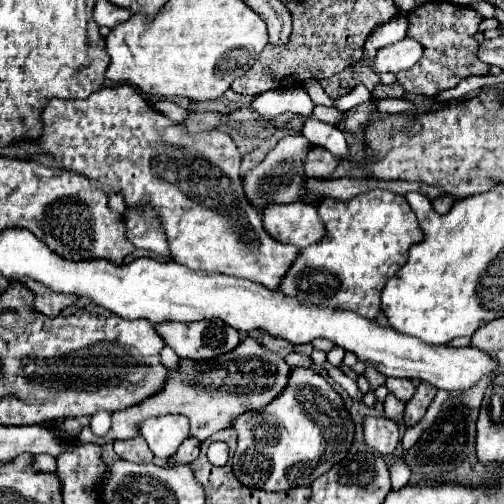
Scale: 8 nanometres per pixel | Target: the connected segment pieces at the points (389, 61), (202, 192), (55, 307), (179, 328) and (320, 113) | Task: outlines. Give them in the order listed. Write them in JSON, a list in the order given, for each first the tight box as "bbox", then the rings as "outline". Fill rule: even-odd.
[{"bbox":[370,38,422,74],"outline":[[[404,38],[404,40],[398,40],[394,44],[380,48],[370,68],[376,74],[384,74],[384,72],[396,74],[400,70],[412,68],[420,60],[420,56],[422,56],[422,46],[412,38]]]},{"bbox":[38,88,298,290],"outline":[[[100,88],[86,100],[50,100],[42,112],[44,136],[38,146],[56,158],[66,170],[84,174],[102,186],[122,192],[130,208],[150,204],[164,226],[172,258],[192,270],[212,270],[236,278],[254,280],[276,290],[282,276],[298,256],[298,248],[270,238],[262,226],[260,212],[246,200],[240,178],[240,152],[232,138],[220,130],[190,134],[182,124],[174,124],[156,112],[134,88]]]},{"bbox":[16,280,78,316],"outline":[[[16,280],[20,284],[24,284],[32,294],[34,294],[34,310],[46,314],[46,316],[58,316],[64,308],[72,306],[74,302],[78,302],[78,296],[62,296],[62,292],[50,292],[50,288],[42,288],[38,284],[34,284],[34,280]]]},{"bbox":[156,320,240,360],"outline":[[[204,320],[190,324],[170,322],[158,324],[156,330],[162,336],[164,344],[186,360],[212,360],[226,352],[232,352],[240,344],[238,330],[230,328],[222,320]]]},{"bbox":[314,106,344,126],"outline":[[[316,106],[316,108],[314,108],[314,118],[318,118],[318,120],[322,120],[322,122],[328,122],[328,124],[338,126],[338,124],[344,120],[344,112],[340,112],[338,108]]]}]

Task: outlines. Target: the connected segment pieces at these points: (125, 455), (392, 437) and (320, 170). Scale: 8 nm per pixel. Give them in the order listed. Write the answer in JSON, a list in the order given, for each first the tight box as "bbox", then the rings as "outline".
[{"bbox":[114,436,154,464],"outline":[[[134,436],[130,440],[118,440],[114,442],[114,452],[128,462],[136,462],[136,464],[148,464],[152,462],[154,454],[150,452],[146,440],[142,440],[142,436]]]},{"bbox":[364,418,400,456],"outline":[[[366,418],[364,420],[364,438],[366,444],[378,450],[382,456],[392,454],[400,444],[398,426],[386,418]]]},{"bbox":[304,148,338,178],"outline":[[[312,148],[306,156],[306,164],[304,164],[304,170],[306,170],[306,176],[310,178],[328,178],[334,168],[338,166],[338,158],[332,156],[328,150],[324,148]]]}]

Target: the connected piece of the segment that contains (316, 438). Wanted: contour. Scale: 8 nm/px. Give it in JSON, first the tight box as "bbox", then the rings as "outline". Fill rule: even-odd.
{"bbox":[234,368,354,492],"outline":[[[294,368],[286,390],[266,408],[242,414],[234,430],[238,432],[234,476],[248,488],[268,492],[310,486],[346,456],[354,440],[354,422],[342,396],[312,368]]]}

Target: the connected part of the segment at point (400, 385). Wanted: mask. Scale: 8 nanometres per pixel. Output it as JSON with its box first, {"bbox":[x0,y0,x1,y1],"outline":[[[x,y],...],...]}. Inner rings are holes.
{"bbox":[386,378,416,402],"outline":[[[388,378],[386,388],[388,388],[388,392],[392,392],[402,402],[408,402],[416,392],[416,386],[406,378]]]}

